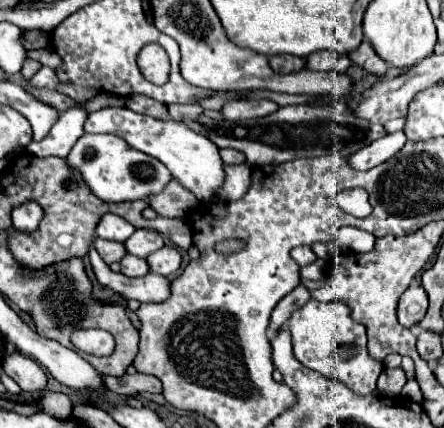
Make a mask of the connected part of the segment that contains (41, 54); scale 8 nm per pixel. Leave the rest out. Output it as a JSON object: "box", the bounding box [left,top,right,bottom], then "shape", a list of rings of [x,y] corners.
{"box":[28,49,62,69],"shape":[[[32,49],[32,51],[28,51],[28,59],[36,59],[42,65],[48,65],[52,69],[58,69],[58,65],[62,63],[60,57],[56,55],[56,51],[52,51],[52,49]]]}

